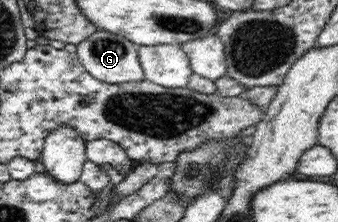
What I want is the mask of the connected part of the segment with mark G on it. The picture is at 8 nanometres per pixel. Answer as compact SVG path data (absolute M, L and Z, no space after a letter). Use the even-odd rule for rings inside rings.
M99 29L91 37L76 45L76 54L81 66L97 80L107 84L123 85L145 80L136 46L126 37Z

